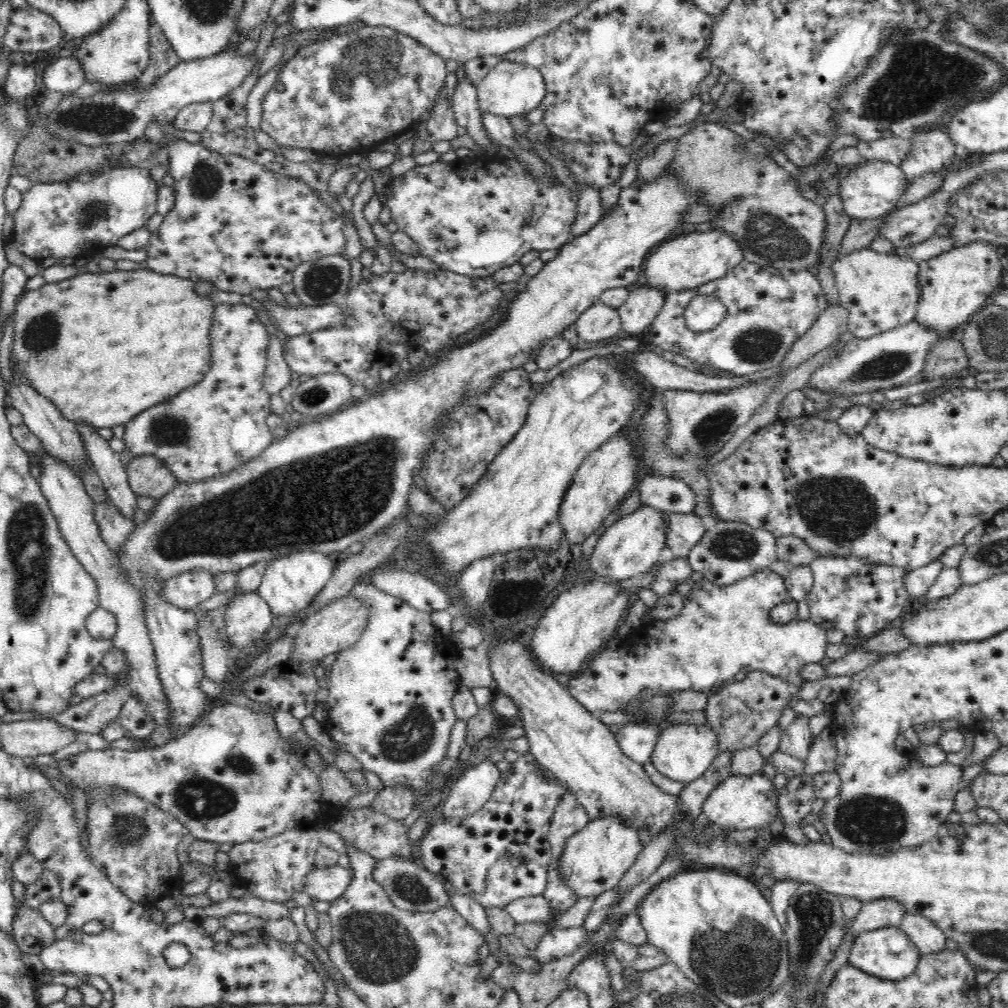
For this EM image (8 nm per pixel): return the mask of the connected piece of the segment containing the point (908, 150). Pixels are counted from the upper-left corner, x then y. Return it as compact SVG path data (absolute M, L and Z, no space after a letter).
M907 136L888 137L884 140L860 142L857 148L865 161L880 160L900 167L902 162L912 154L912 144L914 141Z

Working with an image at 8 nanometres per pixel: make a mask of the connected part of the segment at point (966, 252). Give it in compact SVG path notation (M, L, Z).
M984 241L954 247L935 258L920 262L918 280L920 298L915 321L934 332L950 332L989 302L991 294L1002 286L1000 258L1004 252Z

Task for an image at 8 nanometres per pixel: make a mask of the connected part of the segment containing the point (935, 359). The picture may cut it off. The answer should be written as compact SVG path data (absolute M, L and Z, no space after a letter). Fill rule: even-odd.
M940 339L928 351L924 370L919 380L936 380L959 376L969 366L968 355L961 341Z

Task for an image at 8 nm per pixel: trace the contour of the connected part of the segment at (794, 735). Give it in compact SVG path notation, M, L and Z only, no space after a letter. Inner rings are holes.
M800 715L782 731L778 750L802 761L807 758L813 743L808 719L807 715Z

